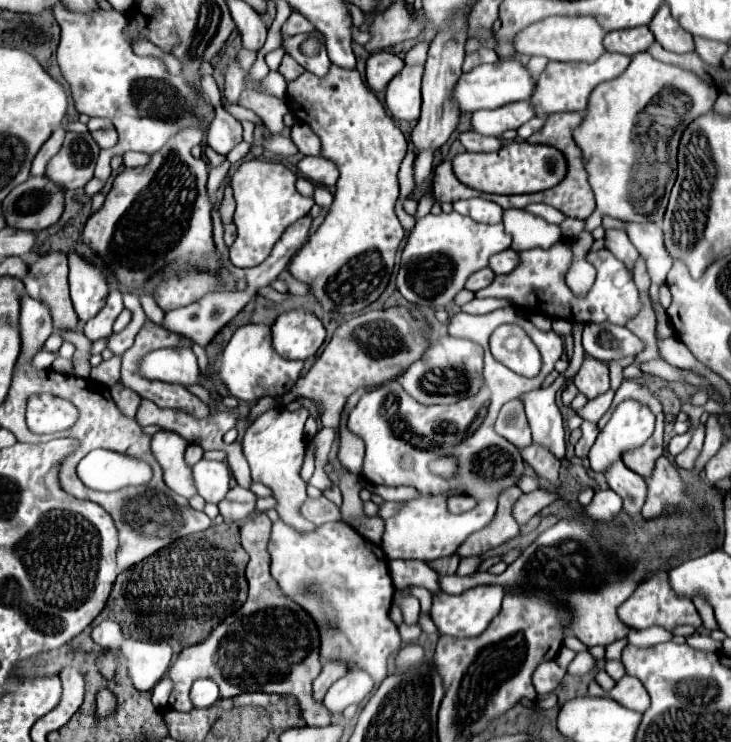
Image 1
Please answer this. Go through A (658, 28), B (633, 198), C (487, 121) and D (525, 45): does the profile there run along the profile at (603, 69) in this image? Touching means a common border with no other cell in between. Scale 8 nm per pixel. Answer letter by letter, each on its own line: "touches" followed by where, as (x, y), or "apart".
A: apart
B: touches (604, 81)
C: touches (533, 107)
D: touches (578, 61)

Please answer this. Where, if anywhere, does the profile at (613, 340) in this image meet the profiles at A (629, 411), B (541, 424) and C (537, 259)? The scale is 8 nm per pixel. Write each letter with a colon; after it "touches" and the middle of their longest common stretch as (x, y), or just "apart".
A: apart
B: apart
C: touches (606, 321)

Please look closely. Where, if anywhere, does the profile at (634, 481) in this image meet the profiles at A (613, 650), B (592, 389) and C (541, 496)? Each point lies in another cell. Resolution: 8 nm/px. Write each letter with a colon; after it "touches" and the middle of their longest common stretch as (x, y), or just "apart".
A: apart
B: apart
C: apart

